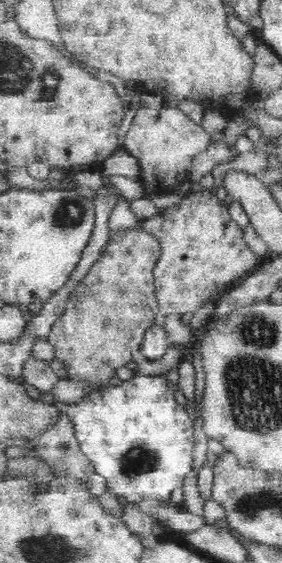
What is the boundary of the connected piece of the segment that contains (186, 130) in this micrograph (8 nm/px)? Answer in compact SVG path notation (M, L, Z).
M139 108L131 128L125 134L124 146L131 155L137 157L140 166L139 180L145 188L156 194L175 192L179 184L188 180L188 169L195 156L203 152L210 143L210 137L202 126L181 109Z

